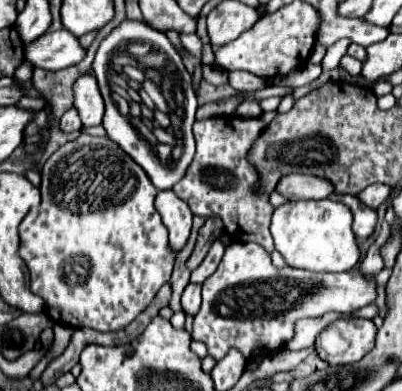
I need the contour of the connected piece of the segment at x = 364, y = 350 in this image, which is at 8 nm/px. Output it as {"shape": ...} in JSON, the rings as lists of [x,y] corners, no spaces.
{"shape":[[[340,318],[318,334],[314,348],[330,366],[342,366],[362,360],[374,348],[374,338],[376,326],[372,320]]]}

